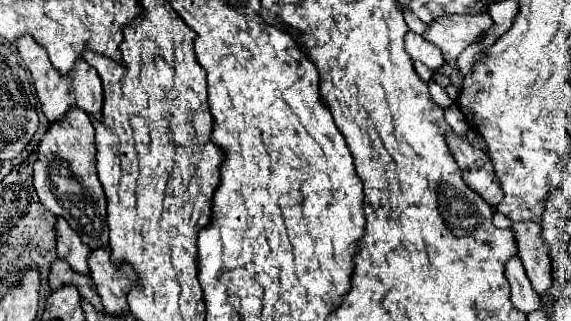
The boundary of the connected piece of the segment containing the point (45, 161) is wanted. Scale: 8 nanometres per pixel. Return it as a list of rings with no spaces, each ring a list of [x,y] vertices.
[[[73,109],[65,121],[57,121],[43,135],[39,143],[39,155],[33,165],[33,185],[39,201],[57,217],[63,217],[91,247],[103,245],[103,233],[107,223],[107,197],[95,169],[95,141],[93,125],[87,113]]]

